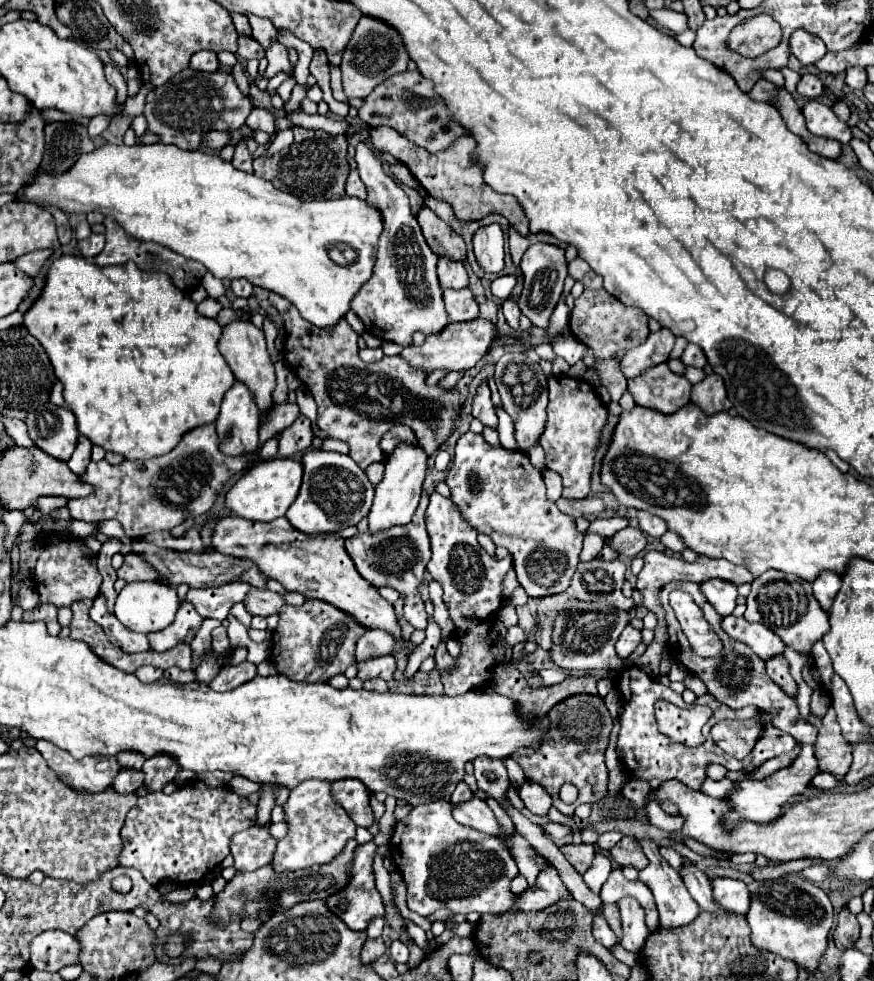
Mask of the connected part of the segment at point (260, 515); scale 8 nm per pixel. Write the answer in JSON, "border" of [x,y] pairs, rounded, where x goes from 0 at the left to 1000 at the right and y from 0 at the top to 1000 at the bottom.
{"border":[[[312,467],[312,469],[289,473],[280,483],[273,485],[269,495],[260,502],[257,518],[264,524],[276,526],[280,530],[312,532],[315,528],[326,526],[328,518],[340,508],[340,502],[344,495],[344,483],[347,483],[344,471],[333,467]]]}

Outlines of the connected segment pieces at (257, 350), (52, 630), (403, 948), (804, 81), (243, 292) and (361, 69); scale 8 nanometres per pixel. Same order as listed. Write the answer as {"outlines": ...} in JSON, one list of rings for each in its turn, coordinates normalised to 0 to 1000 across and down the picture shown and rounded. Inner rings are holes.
{"outlines":[[[[267,326],[260,332],[255,332],[255,340],[251,345],[251,357],[257,363],[269,385],[276,387],[278,391],[283,391],[283,396],[289,400],[289,406],[292,406],[296,418],[299,420],[308,418],[308,414],[312,412],[310,400],[315,396],[315,377],[312,377],[312,369],[305,359],[301,336],[294,334],[287,326]]],[[[45,616],[38,622],[29,622],[26,624],[26,632],[29,634],[40,634],[40,632],[49,632],[54,636],[56,646],[68,646],[70,638],[65,634],[65,620],[61,620],[61,616]]],[[[452,958],[450,962],[447,962],[447,975],[450,975],[450,979],[452,981],[466,981],[466,977],[468,977],[468,966],[466,966],[466,962],[461,962],[459,958]]],[[[919,75],[914,86],[912,86],[912,94],[916,98],[923,98],[923,100],[935,100],[935,98],[942,96],[942,84],[937,82],[937,77]]],[[[269,283],[269,285],[264,285],[264,296],[267,296],[267,300],[269,300],[269,302],[285,304],[285,302],[287,302],[289,292],[287,292],[287,287],[285,287],[283,283]]],[[[415,14],[413,20],[408,22],[408,29],[404,31],[399,45],[395,47],[392,61],[388,67],[392,75],[392,94],[397,96],[397,100],[418,100],[427,94],[429,88],[441,84],[445,77],[463,73],[466,63],[468,55],[459,41],[459,35],[438,20]]]]}

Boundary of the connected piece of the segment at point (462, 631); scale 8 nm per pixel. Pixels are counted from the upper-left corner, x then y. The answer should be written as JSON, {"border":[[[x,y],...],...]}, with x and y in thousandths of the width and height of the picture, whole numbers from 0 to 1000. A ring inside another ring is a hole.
{"border":[[[495,502],[491,510],[491,518],[486,522],[489,542],[493,550],[493,573],[489,575],[489,583],[495,591],[500,591],[507,599],[507,614],[514,620],[514,628],[521,634],[521,648],[527,652],[527,667],[523,681],[516,687],[507,687],[505,695],[509,699],[511,709],[532,707],[541,701],[555,699],[564,691],[566,673],[562,669],[562,659],[553,654],[564,636],[571,620],[573,620],[573,591],[587,579],[585,567],[569,571],[559,567],[546,552],[546,540],[541,540],[525,518],[509,506]]]}

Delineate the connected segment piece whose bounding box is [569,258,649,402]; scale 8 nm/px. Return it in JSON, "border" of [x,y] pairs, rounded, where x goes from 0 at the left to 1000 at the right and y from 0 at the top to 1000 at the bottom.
{"border":[[[658,263],[656,267],[651,267],[651,281],[653,279],[667,279],[665,287],[669,292],[669,298],[658,306],[658,314],[656,314],[656,324],[651,326],[651,336],[656,338],[658,345],[662,345],[662,349],[667,349],[672,355],[676,355],[683,363],[683,379],[688,385],[688,393],[692,393],[699,402],[699,406],[706,410],[711,406],[711,402],[717,396],[717,385],[711,381],[708,377],[708,369],[701,367],[701,363],[708,357],[724,357],[729,353],[733,353],[740,343],[743,343],[743,324],[738,322],[738,318],[733,318],[731,314],[720,314],[713,312],[711,306],[706,306],[701,300],[692,298],[690,290],[688,290],[688,281],[683,281],[674,269],[665,263]]]}

